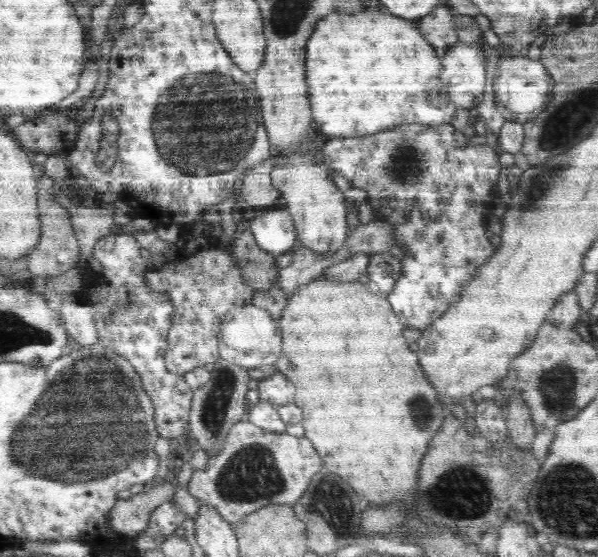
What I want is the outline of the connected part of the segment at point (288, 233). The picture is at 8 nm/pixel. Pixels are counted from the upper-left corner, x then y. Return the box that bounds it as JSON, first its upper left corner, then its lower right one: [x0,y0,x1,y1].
[245,210,300,255]

